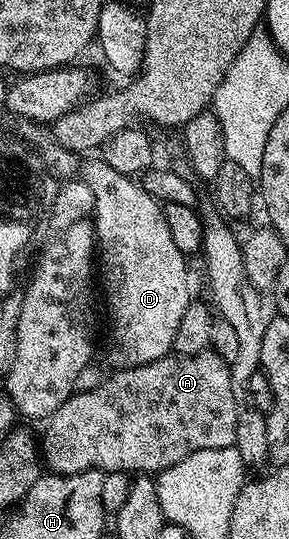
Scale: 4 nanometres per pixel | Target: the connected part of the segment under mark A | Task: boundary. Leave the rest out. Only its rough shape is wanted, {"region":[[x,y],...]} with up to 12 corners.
{"region":[[215,351],[114,371],[45,422],[51,473],[157,475],[236,439]]}

